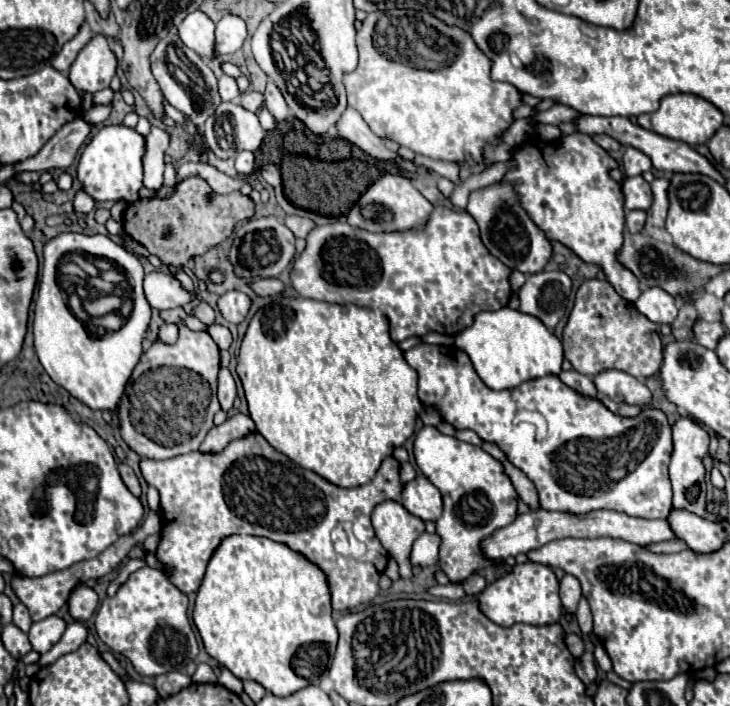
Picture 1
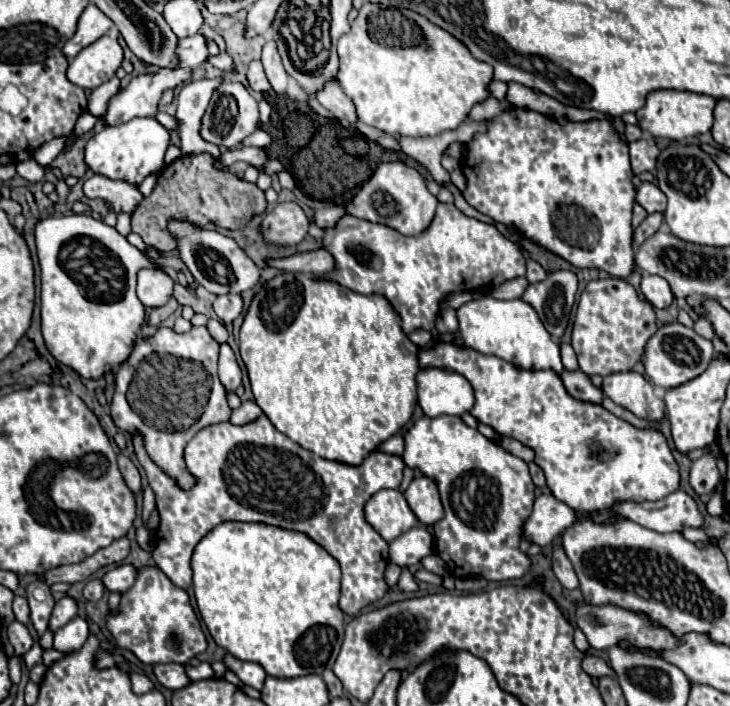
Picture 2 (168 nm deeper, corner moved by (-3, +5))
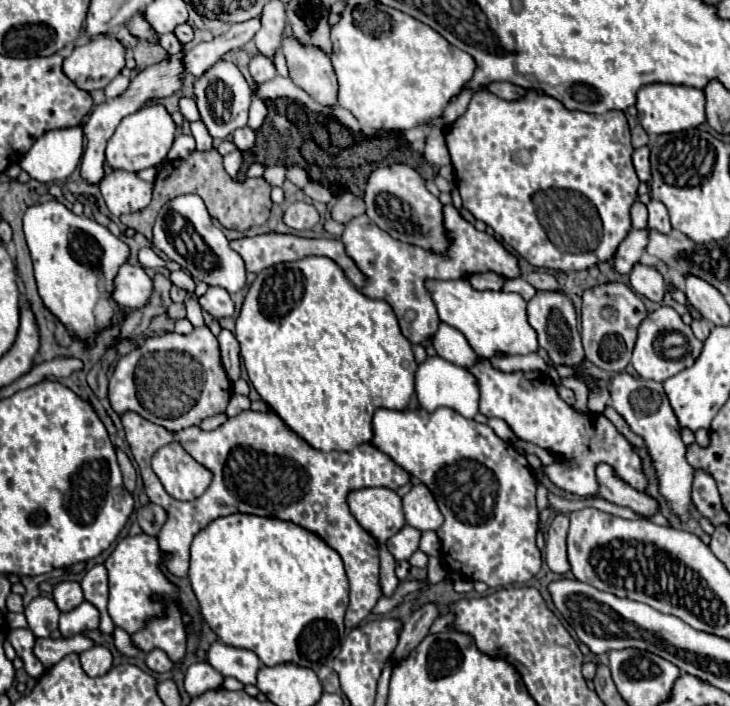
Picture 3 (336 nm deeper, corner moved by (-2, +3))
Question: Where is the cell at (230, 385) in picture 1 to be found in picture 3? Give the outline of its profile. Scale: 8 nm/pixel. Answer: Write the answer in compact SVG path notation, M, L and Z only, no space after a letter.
M222 330L218 336L218 344L220 344L220 360L224 366L224 372L230 378L230 382L236 382L240 378L240 346L238 346L238 340L234 338L232 332Z

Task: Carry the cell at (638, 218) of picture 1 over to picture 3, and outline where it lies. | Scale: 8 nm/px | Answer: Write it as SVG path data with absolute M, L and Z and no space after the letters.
M634 202L630 214L632 214L632 228L646 228L648 214L646 214L646 206L642 202Z

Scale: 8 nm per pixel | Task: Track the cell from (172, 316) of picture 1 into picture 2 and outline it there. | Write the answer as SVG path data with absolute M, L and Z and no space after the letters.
M171 304L153 308L153 310L149 312L149 316L147 316L147 324L149 324L149 326L159 326L159 324L161 324L165 318L169 318L173 312L175 312L175 306L171 306Z

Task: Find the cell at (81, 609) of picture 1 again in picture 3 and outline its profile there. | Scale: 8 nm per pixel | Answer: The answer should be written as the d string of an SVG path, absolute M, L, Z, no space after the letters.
M102 564L90 568L82 580L82 592L84 598L94 604L98 610L106 610L106 600L108 600L108 576L106 568Z

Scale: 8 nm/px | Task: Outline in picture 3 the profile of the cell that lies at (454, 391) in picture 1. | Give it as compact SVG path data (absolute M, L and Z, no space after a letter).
M480 358L474 366L468 368L470 374L478 380L480 386L480 414L486 418L496 416L504 420L512 432L526 442L538 444L550 454L560 456L558 462L544 468L546 478L560 490L578 494L582 498L598 496L598 464L606 462L612 466L614 476L622 478L636 490L648 488L648 478L642 468L642 458L626 442L622 434L618 434L616 426L604 414L582 414L568 406L556 392L552 378L546 372L530 370L530 372L502 372L490 364L488 358Z

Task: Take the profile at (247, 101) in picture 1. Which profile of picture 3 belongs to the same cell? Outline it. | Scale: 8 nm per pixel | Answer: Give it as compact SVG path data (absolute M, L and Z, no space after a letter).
M256 54L252 60L250 60L250 76L256 84L264 84L268 80L272 80L276 76L276 68L272 64L272 60L268 60L266 56L262 54Z

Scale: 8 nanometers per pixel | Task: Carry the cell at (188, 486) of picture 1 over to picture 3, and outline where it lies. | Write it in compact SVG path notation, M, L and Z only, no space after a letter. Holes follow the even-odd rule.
M244 410L238 416L228 418L226 424L212 432L204 432L198 426L192 426L180 430L178 434L170 434L162 426L152 424L134 412L126 412L122 416L122 424L132 456L140 466L140 476L144 480L144 490L150 502L160 504L168 514L168 520L158 534L158 546L164 554L170 554L170 558L164 558L164 566L170 574L178 578L188 576L190 542L212 520L238 512L266 518L276 516L278 520L290 520L318 534L332 550L340 554L350 582L346 626L358 626L372 612L374 604L382 596L378 542L352 516L348 508L348 494L368 486L388 486L398 490L400 486L410 482L410 474L400 468L390 456L386 456L372 444L362 444L352 452L314 450L300 436L288 430L274 412ZM174 440L188 448L188 454L212 472L212 484L200 498L192 502L180 502L172 498L150 468L152 454L160 446Z

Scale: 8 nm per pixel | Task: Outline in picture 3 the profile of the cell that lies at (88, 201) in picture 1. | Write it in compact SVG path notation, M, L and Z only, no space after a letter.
M114 170L100 182L102 198L114 216L138 212L150 204L152 184L138 178L134 172Z

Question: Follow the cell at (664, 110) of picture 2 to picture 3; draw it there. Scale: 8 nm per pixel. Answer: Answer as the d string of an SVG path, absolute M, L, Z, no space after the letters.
M648 84L638 92L638 120L648 134L670 134L690 130L706 122L704 114L704 94L702 90L688 86L672 86L672 84Z

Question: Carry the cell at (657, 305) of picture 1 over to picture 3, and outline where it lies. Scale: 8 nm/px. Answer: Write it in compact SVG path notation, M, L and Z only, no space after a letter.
M636 264L632 268L630 284L636 294L646 296L652 302L662 302L662 298L666 294L666 284L664 284L662 274L644 266L644 264Z

